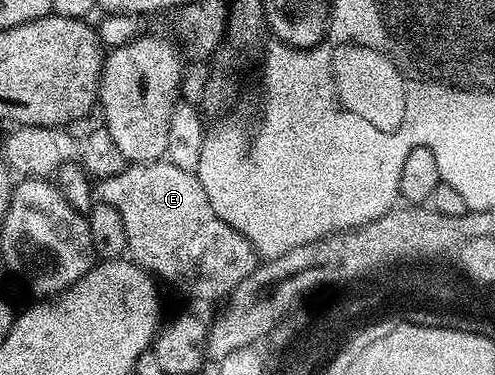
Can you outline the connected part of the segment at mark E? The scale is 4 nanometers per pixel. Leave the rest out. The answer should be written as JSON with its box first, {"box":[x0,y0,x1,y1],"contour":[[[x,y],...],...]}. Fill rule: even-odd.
{"box":[97,159,257,301],"contour":[[[165,159],[154,160],[151,164],[128,163],[121,174],[104,176],[98,181],[97,196],[102,203],[113,206],[113,210],[121,214],[130,259],[160,281],[180,284],[191,296],[222,301],[257,267],[257,253],[251,240],[233,230],[229,222],[217,218],[217,210],[209,206],[205,186],[201,186],[194,171],[186,172]]]}

